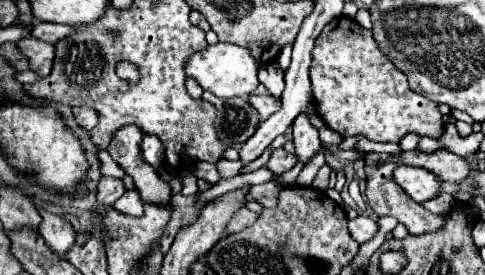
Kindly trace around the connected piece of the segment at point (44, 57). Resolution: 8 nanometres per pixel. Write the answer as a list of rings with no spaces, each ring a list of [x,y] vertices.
[[[25,37],[25,39],[19,39],[17,47],[23,53],[23,57],[29,61],[31,71],[35,71],[41,77],[47,77],[51,73],[53,55],[55,55],[53,43],[39,41],[35,37]]]

